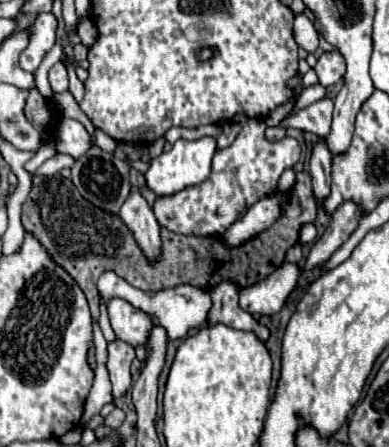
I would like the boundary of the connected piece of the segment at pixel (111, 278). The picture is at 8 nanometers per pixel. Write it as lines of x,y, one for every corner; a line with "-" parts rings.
105,271
99,277
99,293
101,293
101,299
98,323
108,343
115,341
117,338
111,328
107,314
107,301
111,295
121,295
121,297
125,297
125,300
129,301
134,307
141,309
141,311
145,311
149,315
157,315
157,321
167,329
167,337
169,339
185,337
191,329
201,327
205,323
207,315
209,315
209,309
213,307
211,295
205,289
197,289
193,285
179,285
179,287
157,291
157,293
145,293
145,291
141,291
141,289
137,289
127,283
125,279
117,277
117,273
113,273
113,271

